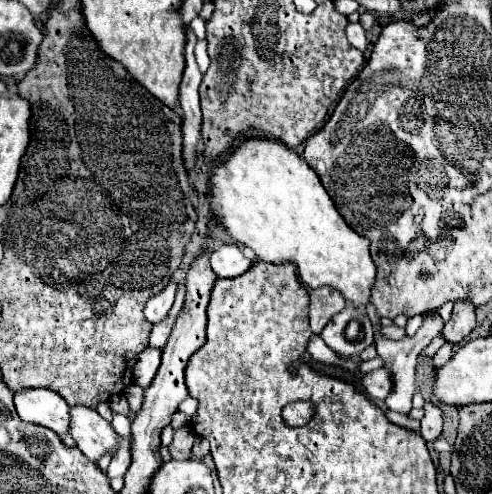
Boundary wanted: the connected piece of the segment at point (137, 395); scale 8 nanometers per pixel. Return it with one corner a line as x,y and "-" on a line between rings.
132,383
128,389
126,389
126,399
128,399
128,404
130,409
134,412
138,412
143,403
144,399
144,389
142,387
138,387
136,383

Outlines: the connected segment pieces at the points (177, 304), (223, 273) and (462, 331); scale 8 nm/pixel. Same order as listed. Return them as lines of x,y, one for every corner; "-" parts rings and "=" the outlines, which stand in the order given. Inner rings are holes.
176,299
176,301
174,301
174,305
172,305
172,309
168,311
168,315
166,315
160,323
156,323
156,325
152,327
150,341
148,341
152,347
160,347
160,349
164,347
164,343
168,341
170,331
172,331
172,327
174,327
174,323
176,323
176,319
178,319
180,311
182,311
182,301
180,301
180,299
=
220,245
220,249
214,249
210,255
212,269
218,277
232,279
238,275
244,275
254,263
242,255
242,251
236,245
=
456,301
454,311
452,311
452,319
446,323
442,333
444,333
446,341
462,343
462,339
468,337
468,333
474,329
474,325
476,325
474,305
468,301

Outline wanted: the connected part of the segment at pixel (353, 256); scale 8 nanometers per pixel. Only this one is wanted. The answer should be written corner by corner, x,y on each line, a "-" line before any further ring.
250,139
244,141
232,157
212,171
212,211
226,231
242,245
256,253
258,261
264,263
294,263
298,279
304,287
334,287
342,293
348,305
364,307
370,303
372,285
376,279
376,265
370,255
370,241
358,235
336,211
330,195
322,187
318,175
308,167
308,163
288,149
286,145
272,139

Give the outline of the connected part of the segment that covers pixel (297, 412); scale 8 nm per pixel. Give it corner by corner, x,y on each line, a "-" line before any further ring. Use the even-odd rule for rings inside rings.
298,401
298,403
290,403
282,409
282,419
288,427
302,427
306,425
314,415
314,409
310,407
310,403

